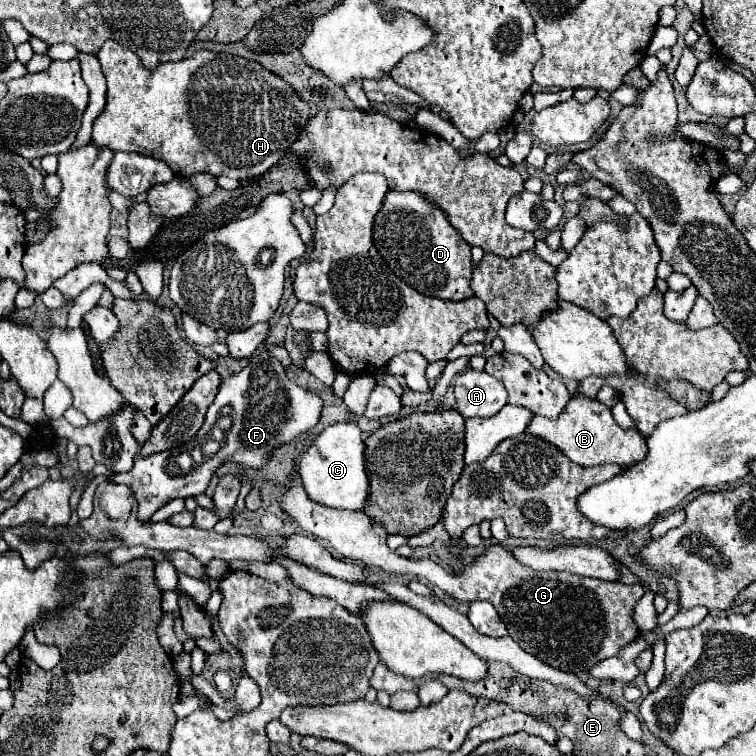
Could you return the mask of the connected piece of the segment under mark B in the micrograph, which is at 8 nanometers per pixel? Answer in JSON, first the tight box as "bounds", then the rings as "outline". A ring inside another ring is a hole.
{"bounds":[526,393,648,467],"outline":[[[572,393],[568,405],[564,407],[564,413],[556,421],[550,421],[548,417],[534,415],[528,423],[526,433],[534,437],[542,437],[544,441],[556,445],[570,461],[582,465],[582,467],[594,467],[604,463],[616,463],[616,465],[634,465],[642,461],[648,453],[648,445],[644,435],[640,435],[636,429],[620,429],[616,421],[612,419],[612,413],[606,405],[602,405],[598,399],[584,397],[582,393]]]}

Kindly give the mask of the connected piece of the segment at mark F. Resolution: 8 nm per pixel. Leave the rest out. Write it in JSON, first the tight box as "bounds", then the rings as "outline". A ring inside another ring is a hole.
{"bounds":[110,351,324,521],"outline":[[[262,351],[262,355],[252,359],[238,375],[232,375],[222,381],[222,385],[216,393],[216,399],[206,413],[206,421],[194,439],[190,439],[188,443],[184,443],[176,449],[164,451],[164,453],[154,453],[152,457],[138,455],[132,471],[114,473],[114,475],[110,475],[110,481],[124,483],[134,491],[134,497],[138,501],[138,517],[140,517],[140,521],[148,521],[154,515],[154,511],[164,507],[168,501],[172,501],[176,497],[186,499],[186,497],[194,497],[194,495],[204,493],[210,479],[214,477],[218,467],[222,467],[224,463],[238,463],[238,465],[252,467],[252,469],[266,467],[274,449],[292,443],[298,435],[310,431],[318,423],[320,413],[322,413],[322,405],[324,403],[316,393],[302,389],[286,373],[286,369],[282,367],[282,363],[278,359],[270,357],[268,351]]]}

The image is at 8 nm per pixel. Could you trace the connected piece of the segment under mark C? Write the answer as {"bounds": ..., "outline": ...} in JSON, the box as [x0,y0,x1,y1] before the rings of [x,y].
{"bounds":[298,423,368,511],"outline":[[[354,423],[326,427],[306,453],[298,459],[298,473],[308,497],[328,507],[362,511],[368,499],[368,477],[364,471],[364,435]]]}

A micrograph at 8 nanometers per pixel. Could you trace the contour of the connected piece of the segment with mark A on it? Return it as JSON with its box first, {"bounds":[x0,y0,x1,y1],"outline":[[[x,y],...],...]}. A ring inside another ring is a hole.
{"bounds":[454,369,506,417],"outline":[[[464,369],[454,379],[454,397],[458,413],[468,417],[492,417],[506,405],[504,385],[486,371]]]}

